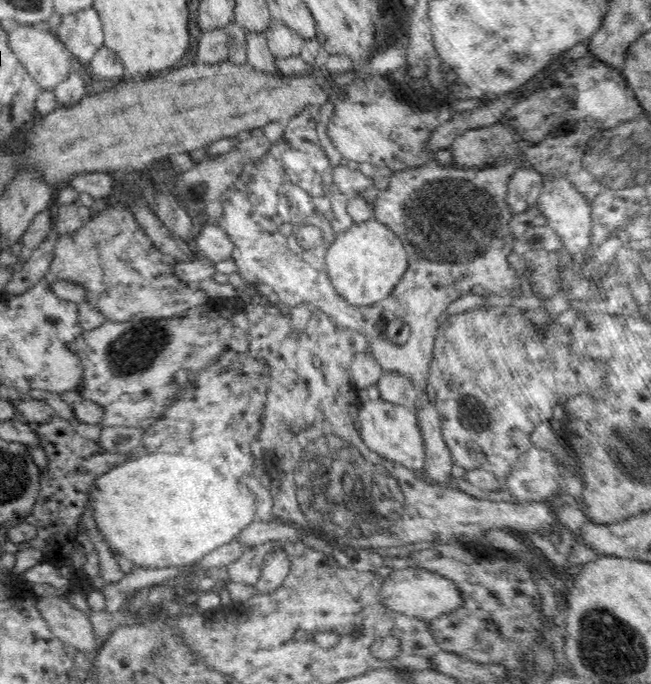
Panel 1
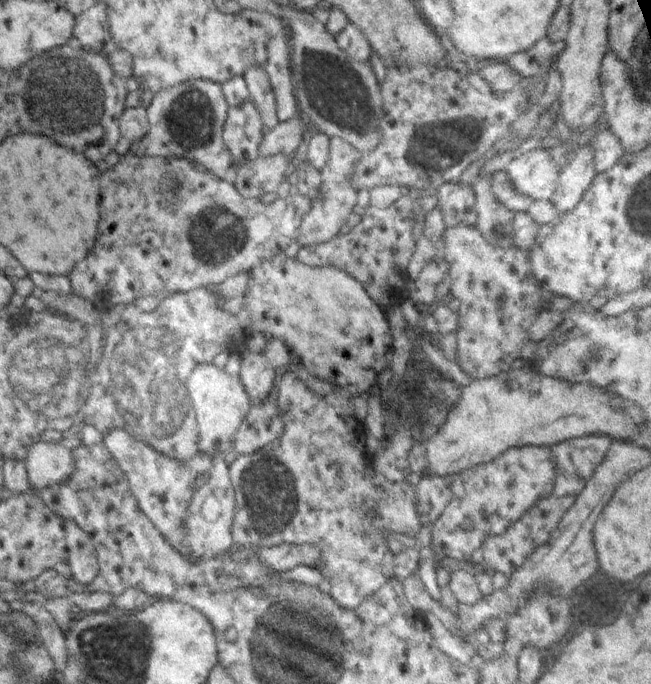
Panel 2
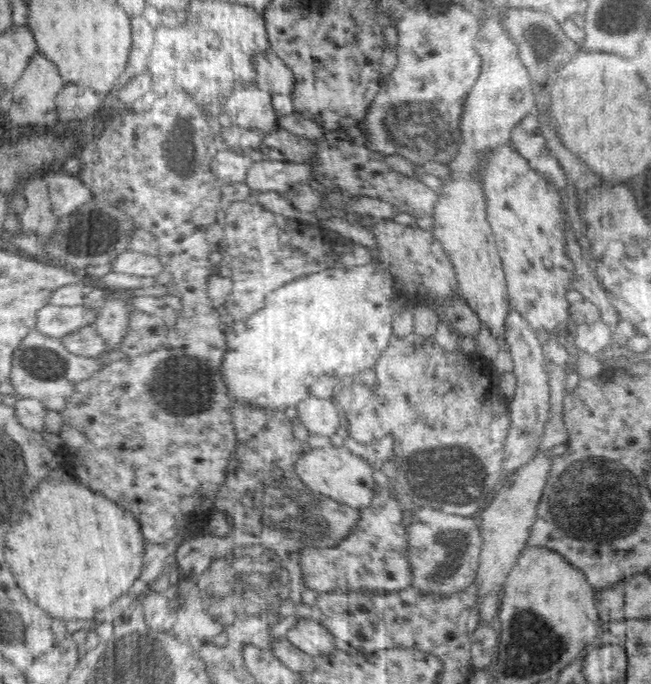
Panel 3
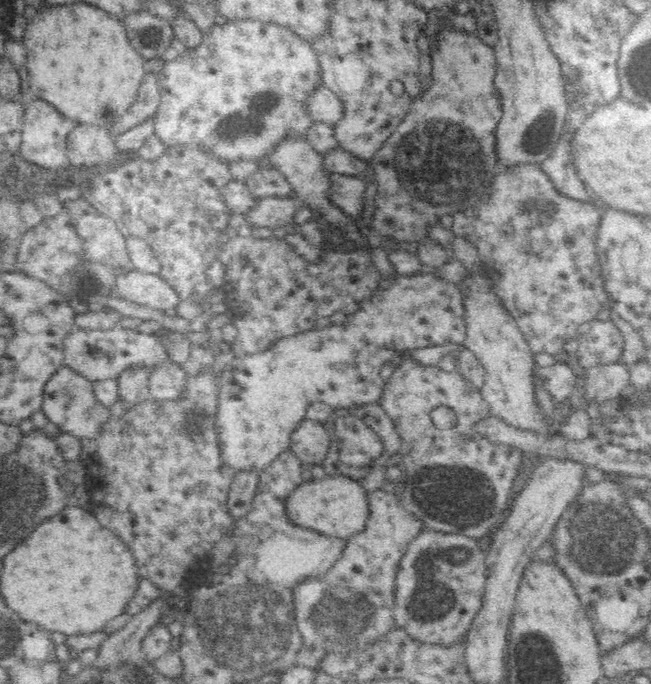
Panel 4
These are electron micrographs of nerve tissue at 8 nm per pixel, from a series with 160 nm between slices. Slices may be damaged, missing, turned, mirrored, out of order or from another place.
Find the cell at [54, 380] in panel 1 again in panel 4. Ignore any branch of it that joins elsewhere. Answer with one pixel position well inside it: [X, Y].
[9, 392]

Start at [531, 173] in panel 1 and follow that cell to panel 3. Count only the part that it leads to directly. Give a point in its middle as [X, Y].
[529, 408]

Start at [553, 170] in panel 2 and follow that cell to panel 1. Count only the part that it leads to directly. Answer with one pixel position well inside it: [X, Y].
[251, 12]

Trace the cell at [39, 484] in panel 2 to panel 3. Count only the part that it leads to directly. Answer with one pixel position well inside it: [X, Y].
[308, 636]

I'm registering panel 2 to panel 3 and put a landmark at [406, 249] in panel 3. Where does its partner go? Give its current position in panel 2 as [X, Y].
[424, 370]

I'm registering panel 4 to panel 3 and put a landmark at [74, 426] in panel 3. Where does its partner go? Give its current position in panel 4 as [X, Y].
[102, 468]

